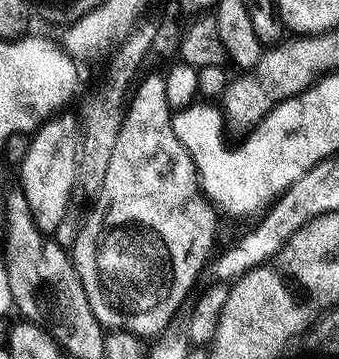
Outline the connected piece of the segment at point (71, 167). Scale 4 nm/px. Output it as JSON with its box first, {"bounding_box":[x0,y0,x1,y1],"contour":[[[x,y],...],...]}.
{"bounding_box":[18,110,81,234],"contour":[[[68,110],[61,111],[31,133],[28,153],[18,166],[19,191],[26,194],[26,202],[30,202],[30,214],[34,214],[36,225],[45,234],[55,233],[56,227],[70,215],[68,203],[73,203],[76,191],[81,139],[81,121],[77,117],[75,120]]]}

